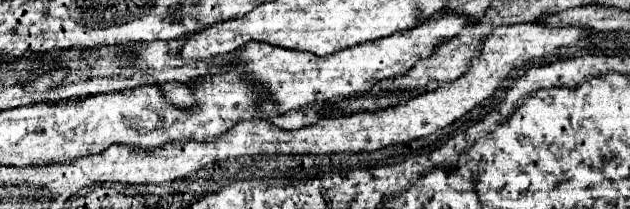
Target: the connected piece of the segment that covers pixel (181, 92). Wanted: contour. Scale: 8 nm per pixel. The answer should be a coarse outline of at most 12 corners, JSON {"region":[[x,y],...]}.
{"region":[[180,81],[162,83],[172,103],[190,107],[190,89]]}

